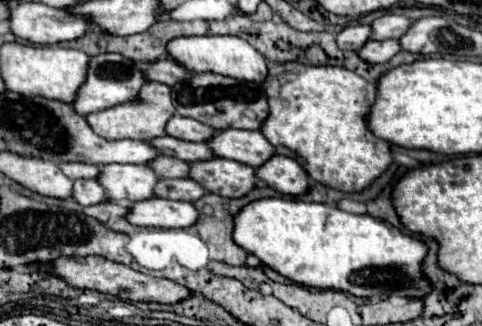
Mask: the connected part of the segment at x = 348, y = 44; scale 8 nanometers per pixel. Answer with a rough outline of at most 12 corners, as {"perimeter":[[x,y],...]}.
{"perimeter":[[347,26],[337,34],[341,50],[359,50],[369,26]]}

